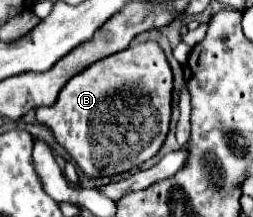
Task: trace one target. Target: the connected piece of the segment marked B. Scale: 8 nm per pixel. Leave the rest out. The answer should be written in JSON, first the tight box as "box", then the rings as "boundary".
{"box":[38,41,172,177],"boundary":[[[156,41],[132,45],[74,75],[56,105],[38,107],[38,123],[52,129],[84,175],[112,177],[148,161],[162,147],[170,123],[172,71]]]}

